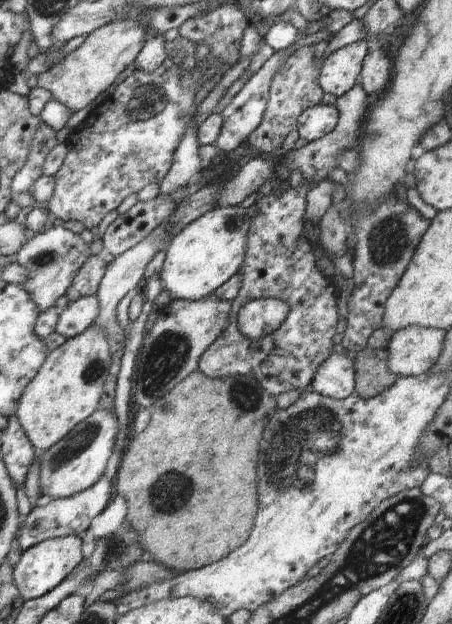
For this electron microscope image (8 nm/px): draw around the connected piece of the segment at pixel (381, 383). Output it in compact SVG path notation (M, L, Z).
M365 348L356 354L355 363L355 394L361 398L373 398L387 390L397 382L395 376L387 368L388 354L386 350Z

